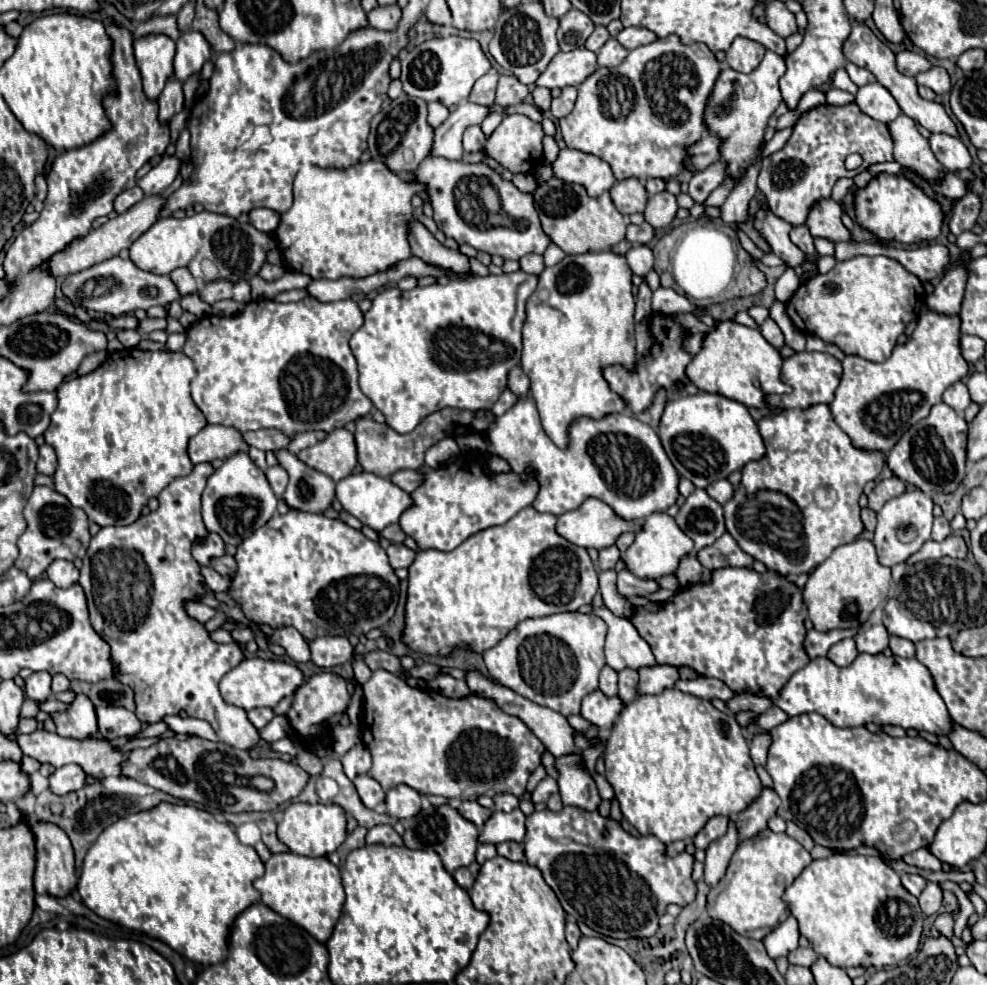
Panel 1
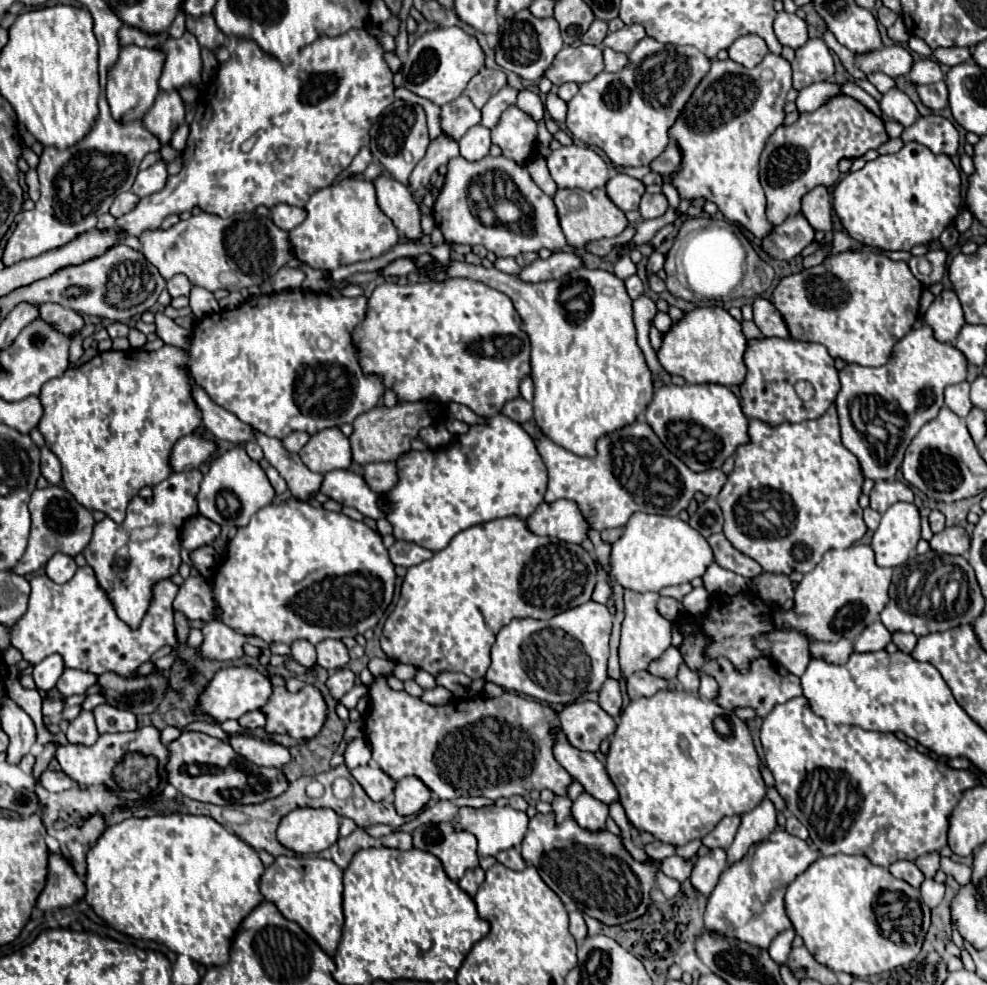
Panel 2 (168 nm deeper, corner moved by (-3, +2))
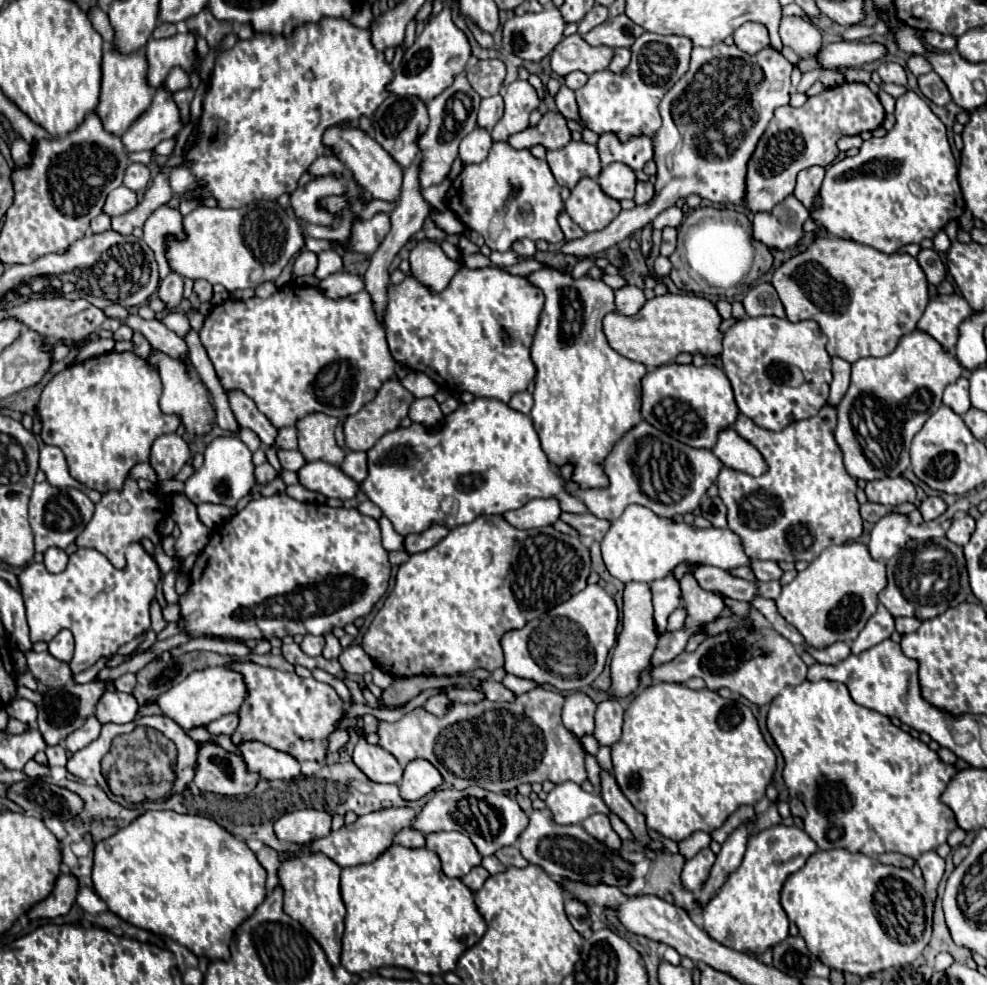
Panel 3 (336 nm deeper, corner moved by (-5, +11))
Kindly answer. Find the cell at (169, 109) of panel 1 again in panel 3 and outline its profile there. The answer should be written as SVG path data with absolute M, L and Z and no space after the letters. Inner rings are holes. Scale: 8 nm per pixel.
M158 87L152 105L122 135L122 143L128 151L146 151L164 139L174 139L180 129L180 109L176 109L172 93L166 87Z

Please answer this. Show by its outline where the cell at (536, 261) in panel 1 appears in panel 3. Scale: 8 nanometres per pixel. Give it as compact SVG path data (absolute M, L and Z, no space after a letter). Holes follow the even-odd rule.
M518 239L518 241L512 245L512 249L514 249L518 255L526 257L526 259L532 259L532 257L536 255L536 245L534 245L532 239Z

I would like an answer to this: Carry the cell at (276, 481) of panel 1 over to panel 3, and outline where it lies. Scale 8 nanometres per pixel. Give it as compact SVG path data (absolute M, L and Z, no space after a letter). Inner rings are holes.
M270 463L258 465L256 471L254 471L254 475L256 475L256 481L258 481L258 483L266 483L266 481L272 481L274 477L278 477L276 469L274 469Z

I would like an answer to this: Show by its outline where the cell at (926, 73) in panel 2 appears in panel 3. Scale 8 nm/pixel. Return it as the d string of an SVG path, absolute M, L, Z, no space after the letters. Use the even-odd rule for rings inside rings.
M910 55L910 59L908 59L908 69L912 71L912 75L920 77L920 75L924 75L924 73L930 73L930 71L932 71L932 65L930 65L930 61L928 61L926 57L922 57L922 55Z

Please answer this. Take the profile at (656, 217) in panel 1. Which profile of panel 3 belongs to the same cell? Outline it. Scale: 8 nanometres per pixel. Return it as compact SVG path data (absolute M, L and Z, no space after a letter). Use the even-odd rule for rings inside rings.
M638 181L638 185L636 185L636 195L634 195L636 205L648 203L648 201L652 201L652 197L654 197L654 185L652 185L650 181L648 181L648 183Z

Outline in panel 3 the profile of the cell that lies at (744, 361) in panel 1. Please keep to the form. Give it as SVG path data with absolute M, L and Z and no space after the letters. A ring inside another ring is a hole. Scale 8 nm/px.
M668 293L664 297L650 299L634 317L608 313L604 317L604 335L614 351L618 351L626 359L644 363L650 369L670 363L680 353L702 355L706 359L718 357L724 339L724 331L720 329L720 323L722 317L712 301L698 295Z

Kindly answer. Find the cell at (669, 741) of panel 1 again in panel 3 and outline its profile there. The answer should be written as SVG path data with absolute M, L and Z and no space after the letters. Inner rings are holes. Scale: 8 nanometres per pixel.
M654 683L634 697L624 711L622 737L612 745L612 763L616 783L634 809L646 817L648 829L672 841L682 841L694 831L710 833L718 829L740 805L758 803L776 769L776 755L766 745L756 717L746 705L724 699L710 689L694 691L686 685Z

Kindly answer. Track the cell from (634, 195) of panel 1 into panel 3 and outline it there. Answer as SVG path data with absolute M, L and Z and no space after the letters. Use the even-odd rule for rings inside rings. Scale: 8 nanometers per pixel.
M612 163L602 169L598 183L600 183L602 191L606 195L610 195L612 199L618 199L618 201L632 199L634 189L636 189L636 175L632 169L628 169L628 165Z

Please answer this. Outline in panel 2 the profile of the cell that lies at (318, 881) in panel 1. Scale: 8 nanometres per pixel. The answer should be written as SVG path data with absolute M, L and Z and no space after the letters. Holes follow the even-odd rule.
M318 856L312 858L276 858L272 866L266 868L260 882L260 892L266 900L274 902L286 920L300 924L306 934L310 934L318 946L328 954L336 954L336 946L342 936L342 870L332 862Z

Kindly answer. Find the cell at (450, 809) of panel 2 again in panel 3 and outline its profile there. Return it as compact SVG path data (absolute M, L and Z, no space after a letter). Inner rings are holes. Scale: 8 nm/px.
M400 807L400 809L382 809L382 811L374 811L374 813L368 813L368 815L362 815L362 817L358 817L356 823L344 825L342 829L332 831L328 837L312 841L310 843L310 851L320 851L320 853L328 855L340 867L372 863L380 853L384 853L390 847L392 837L400 829L412 825L412 817L416 817L416 813L420 813L420 809Z

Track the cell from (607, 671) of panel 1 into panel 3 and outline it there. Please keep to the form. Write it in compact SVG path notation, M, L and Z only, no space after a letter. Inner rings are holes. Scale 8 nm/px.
M606 699L598 703L596 711L596 731L594 737L598 739L600 745L614 745L620 739L622 733L622 705L618 699Z

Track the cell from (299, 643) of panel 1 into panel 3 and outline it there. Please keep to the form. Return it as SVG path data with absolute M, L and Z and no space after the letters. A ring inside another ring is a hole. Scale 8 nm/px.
M304 635L304 639L300 641L300 647L306 655L320 655L324 649L324 637L316 637L316 635Z

